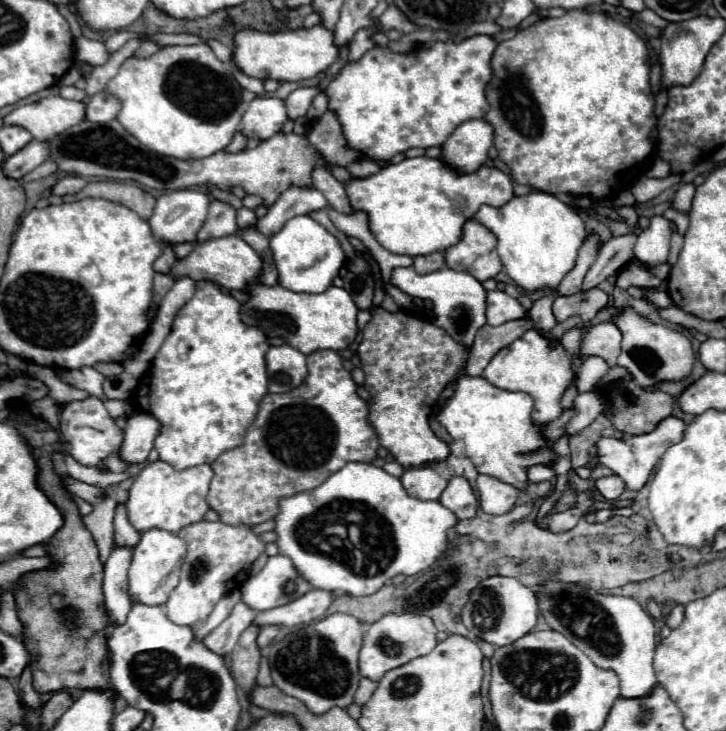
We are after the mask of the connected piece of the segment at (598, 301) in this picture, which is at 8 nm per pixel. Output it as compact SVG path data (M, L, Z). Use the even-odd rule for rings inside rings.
M600 288L586 290L582 294L572 294L572 296L560 296L554 300L554 316L558 322L570 318L570 316L580 316L584 320L584 330L590 330L590 320L608 306L608 294Z

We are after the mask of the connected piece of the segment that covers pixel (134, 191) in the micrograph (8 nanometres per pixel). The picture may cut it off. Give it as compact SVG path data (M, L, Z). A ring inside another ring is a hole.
M96 180L86 184L86 188L82 188L76 198L106 198L112 202L120 202L124 206L128 206L130 210L134 210L136 214L140 214L144 220L150 218L150 214L154 212L156 206L156 198L148 192L144 192L138 186L130 186L130 184L122 184L122 182L114 182L114 180Z

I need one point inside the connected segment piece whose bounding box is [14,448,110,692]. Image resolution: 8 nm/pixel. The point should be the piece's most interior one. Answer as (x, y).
(62, 610)

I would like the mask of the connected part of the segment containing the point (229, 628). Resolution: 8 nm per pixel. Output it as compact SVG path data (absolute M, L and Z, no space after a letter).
M244 602L236 604L232 614L216 630L212 630L202 642L216 654L224 656L232 652L240 634L254 622L254 614L256 610L250 610L250 606L246 606Z

